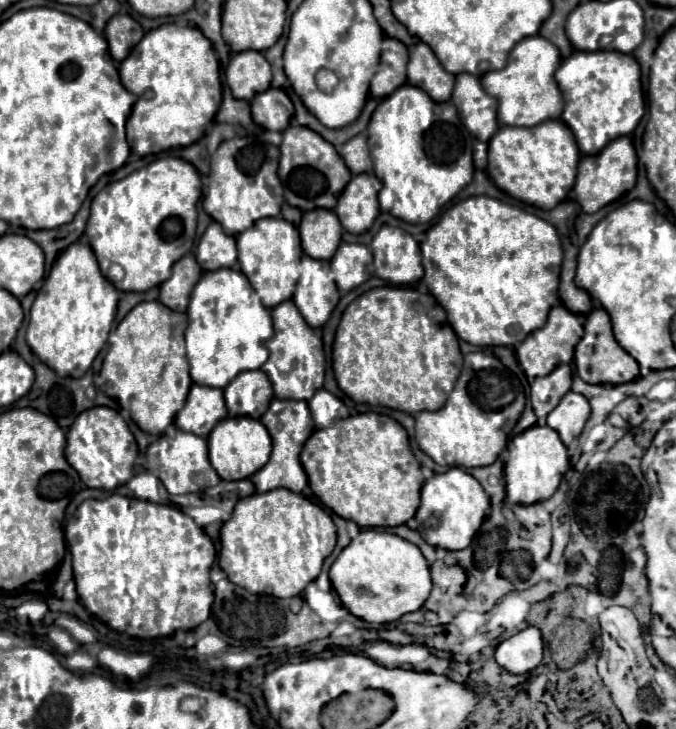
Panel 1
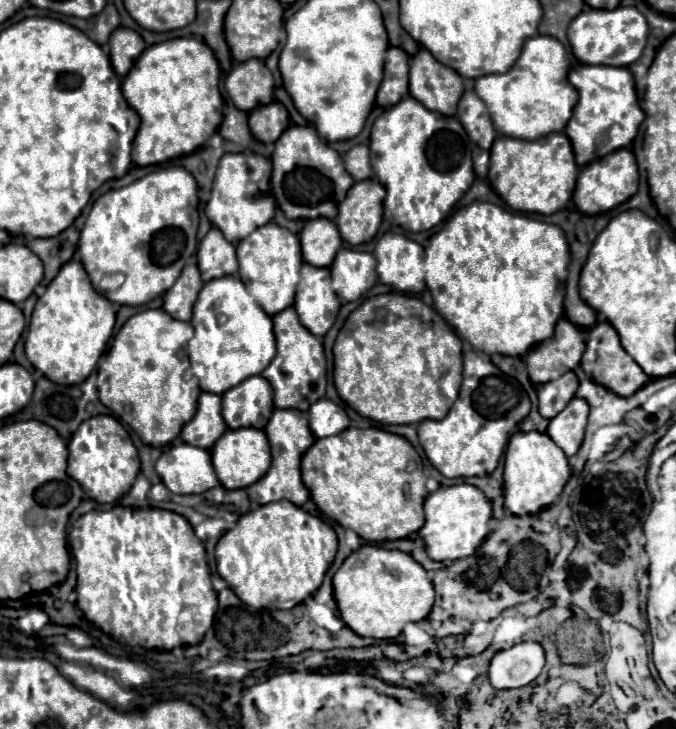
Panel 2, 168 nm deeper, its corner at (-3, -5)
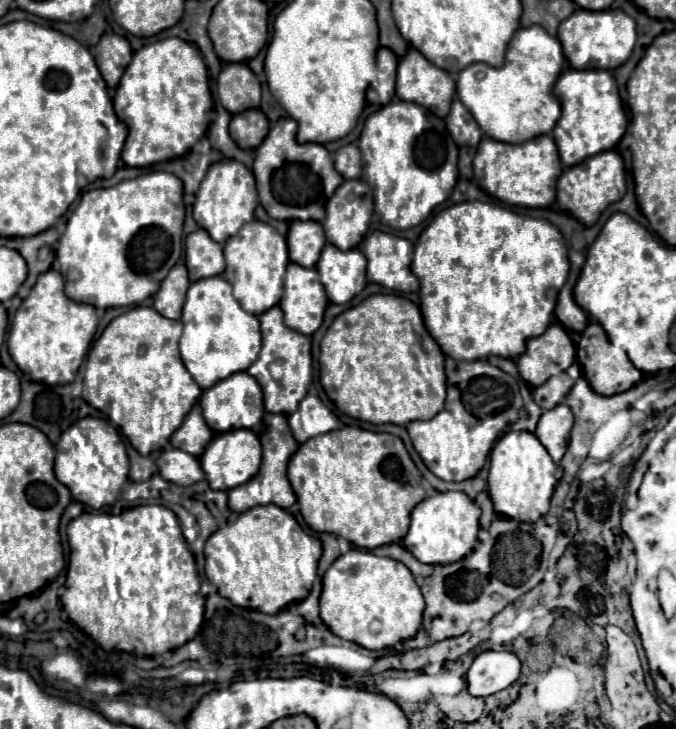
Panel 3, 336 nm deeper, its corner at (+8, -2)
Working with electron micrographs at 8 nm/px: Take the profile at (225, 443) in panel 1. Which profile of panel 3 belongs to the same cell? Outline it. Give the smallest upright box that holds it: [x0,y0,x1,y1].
[199,429,261,491]

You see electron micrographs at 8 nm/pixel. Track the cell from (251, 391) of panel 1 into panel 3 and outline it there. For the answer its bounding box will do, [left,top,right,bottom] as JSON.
[199,371,265,433]

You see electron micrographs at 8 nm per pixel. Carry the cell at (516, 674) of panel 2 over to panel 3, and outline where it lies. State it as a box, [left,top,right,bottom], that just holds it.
[467,651,521,697]

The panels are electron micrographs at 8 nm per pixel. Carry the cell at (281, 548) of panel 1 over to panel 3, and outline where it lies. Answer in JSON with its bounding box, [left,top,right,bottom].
[205,505,321,615]

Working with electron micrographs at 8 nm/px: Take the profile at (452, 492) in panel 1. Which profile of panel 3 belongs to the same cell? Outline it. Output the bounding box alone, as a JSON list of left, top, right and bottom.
[403,491,481,565]

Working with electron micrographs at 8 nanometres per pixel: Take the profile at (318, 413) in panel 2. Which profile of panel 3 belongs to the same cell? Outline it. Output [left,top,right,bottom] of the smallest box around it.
[287,395,339,443]

